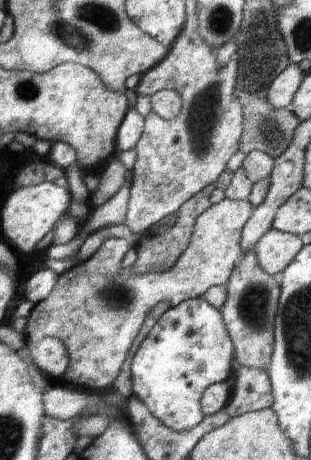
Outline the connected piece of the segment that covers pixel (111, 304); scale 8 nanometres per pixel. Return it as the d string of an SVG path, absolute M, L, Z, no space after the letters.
M224 198L220 203L212 204L203 211L194 223L193 232L188 247L180 254L174 267L168 271L134 275L131 268L122 267L122 259L128 252L129 243L126 239L110 237L106 239L86 261L74 263L56 279L50 295L34 304L26 323L25 338L42 341L45 338L60 339L66 346L69 355L69 373L67 379L71 385L81 384L86 389L104 391L113 386L120 373L122 364L132 347L134 338L138 335L141 325L157 303L166 302L171 306L178 305L187 299L202 297L203 293L219 285L227 285L232 277L234 267L241 257L241 234L246 222L253 215L254 207L246 200Z

